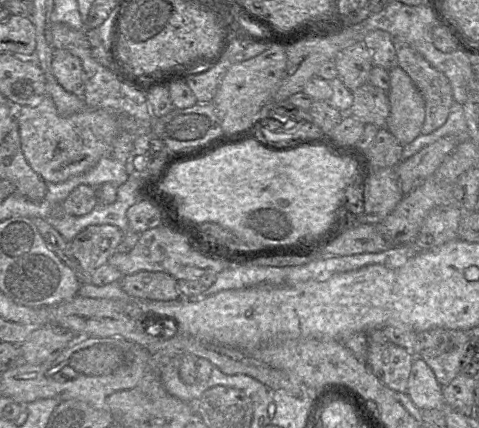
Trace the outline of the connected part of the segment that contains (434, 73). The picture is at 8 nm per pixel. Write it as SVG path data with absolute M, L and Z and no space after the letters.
M393 37L398 66L411 78L425 101L425 121L421 134L429 135L445 124L454 103L448 78L434 68L404 39Z

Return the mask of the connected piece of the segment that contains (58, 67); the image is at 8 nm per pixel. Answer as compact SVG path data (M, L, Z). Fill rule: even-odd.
M64 49L52 53L52 74L68 92L81 95L84 91L84 70L79 58Z

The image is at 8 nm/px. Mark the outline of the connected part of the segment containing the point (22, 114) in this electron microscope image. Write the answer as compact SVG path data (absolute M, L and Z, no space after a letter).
M47 94L35 106L14 108L23 154L45 182L60 183L83 174L103 156L111 154L111 145L118 131L118 121L113 113L86 108L70 116L61 116Z

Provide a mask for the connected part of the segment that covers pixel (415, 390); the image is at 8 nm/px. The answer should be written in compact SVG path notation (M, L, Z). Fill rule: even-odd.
M419 356L413 359L406 393L420 410L443 407L443 387L433 370Z

